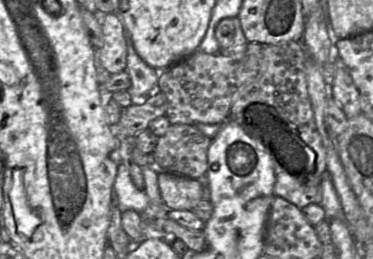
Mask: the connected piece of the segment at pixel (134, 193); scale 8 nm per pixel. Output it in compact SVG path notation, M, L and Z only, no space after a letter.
M122 163L118 164L114 192L115 204L121 212L135 210L141 214L150 204L146 193L135 186L127 167Z

